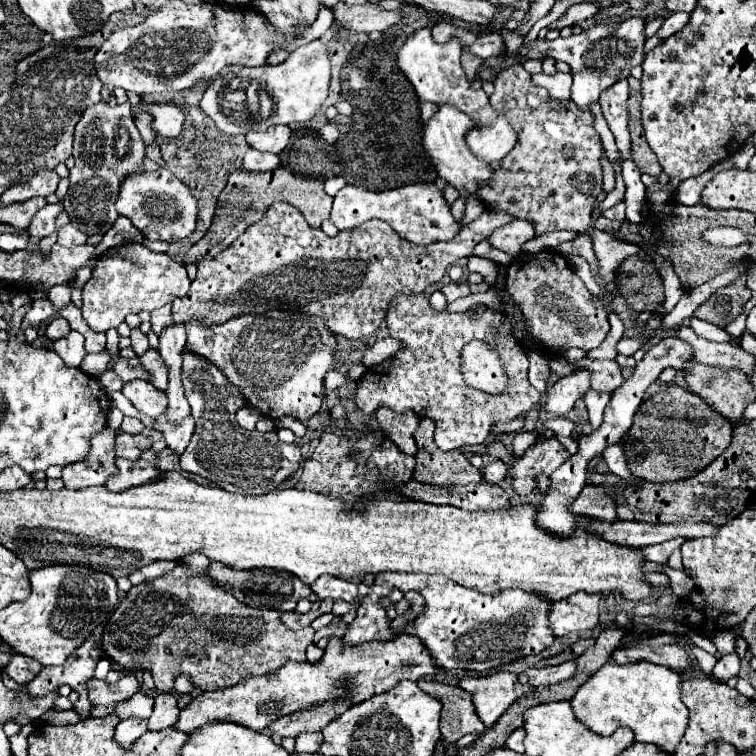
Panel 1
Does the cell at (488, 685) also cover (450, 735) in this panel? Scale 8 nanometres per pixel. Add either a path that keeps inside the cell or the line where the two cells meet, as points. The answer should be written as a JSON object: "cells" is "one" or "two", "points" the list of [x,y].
{"cells":"two","points":[[456,684],[462,690],[472,695],[472,704],[474,704],[476,714],[487,729]]}

